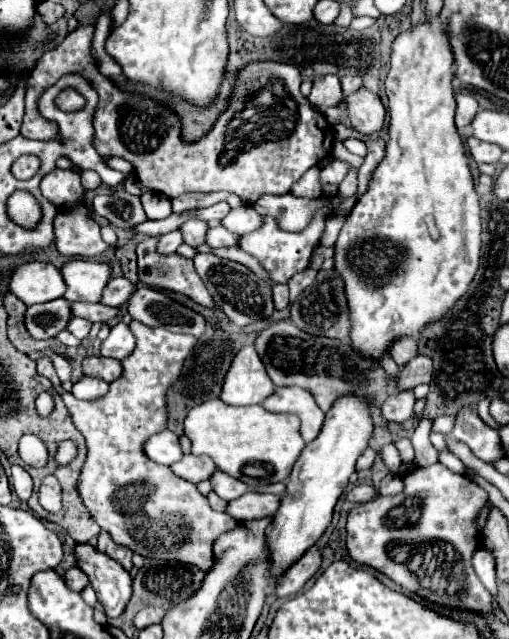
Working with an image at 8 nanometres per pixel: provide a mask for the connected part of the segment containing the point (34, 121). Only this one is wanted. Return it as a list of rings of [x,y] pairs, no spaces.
[[[80,24],[74,34],[66,38],[66,42],[58,44],[58,50],[46,52],[36,68],[32,70],[27,80],[25,111],[20,134],[32,140],[52,140],[56,138],[56,122],[50,122],[40,116],[36,110],[36,100],[42,94],[44,88],[52,86],[62,74],[68,72],[80,72],[92,84],[96,86],[100,94],[100,106],[96,110],[96,150],[104,156],[120,156],[124,160],[130,160],[136,168],[138,180],[168,196],[176,198],[184,192],[234,192],[244,202],[252,204],[260,194],[286,194],[290,192],[290,186],[312,166],[320,164],[332,150],[334,144],[334,128],[328,124],[326,116],[308,102],[306,96],[300,92],[300,72],[292,64],[276,62],[276,60],[254,60],[244,64],[238,70],[234,90],[228,100],[228,108],[216,118],[212,128],[196,142],[184,142],[182,140],[182,122],[180,116],[174,110],[168,110],[168,104],[152,98],[152,96],[138,96],[136,92],[126,92],[118,88],[108,76],[100,74],[96,68],[96,62],[92,62],[92,38],[94,38],[94,24]]]

